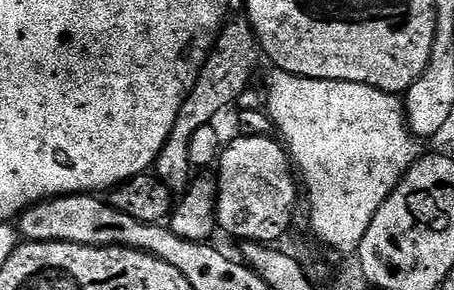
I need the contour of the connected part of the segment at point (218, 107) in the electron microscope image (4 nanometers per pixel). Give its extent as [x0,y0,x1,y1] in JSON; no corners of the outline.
[153,18,261,191]

